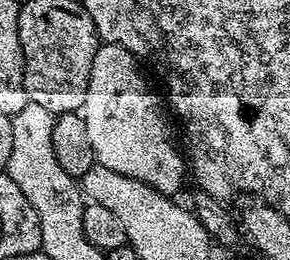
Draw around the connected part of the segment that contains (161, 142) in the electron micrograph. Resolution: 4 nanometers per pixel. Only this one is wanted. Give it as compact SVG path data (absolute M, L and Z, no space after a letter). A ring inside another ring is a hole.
M98 44L95 63L91 63L91 79L87 83L87 99L83 110L93 159L98 165L111 167L111 171L119 171L119 175L127 175L131 179L147 183L159 194L177 195L173 193L180 191L185 177L187 181L187 161L182 150L180 153L173 142L173 133L169 130L168 119L165 118L166 106L160 96L157 98L153 94L148 79L141 74L141 68L142 62L122 45Z

